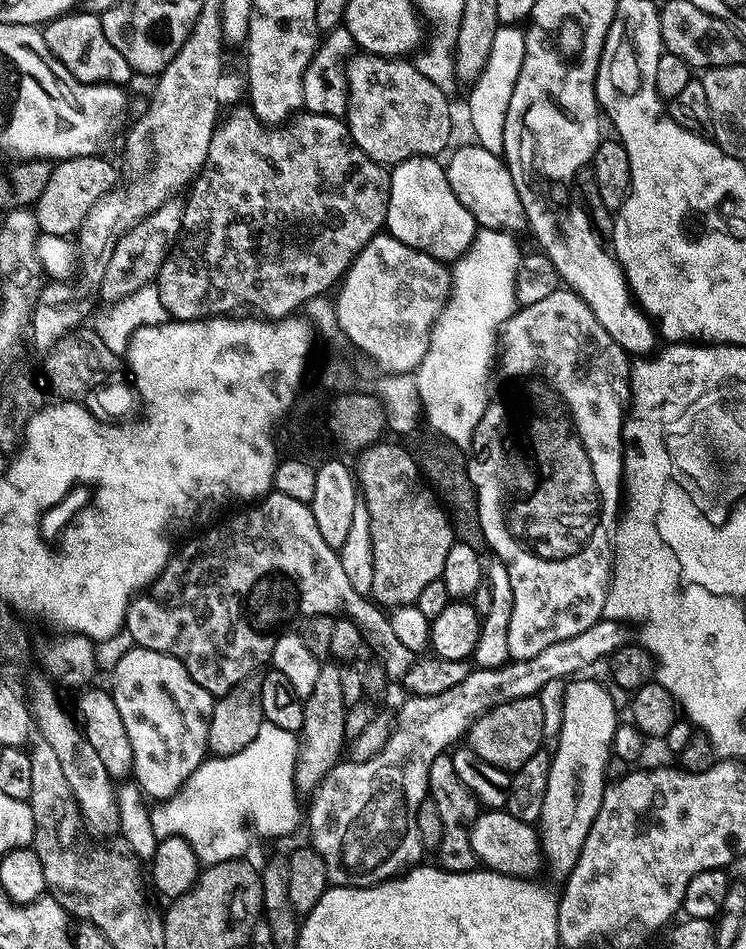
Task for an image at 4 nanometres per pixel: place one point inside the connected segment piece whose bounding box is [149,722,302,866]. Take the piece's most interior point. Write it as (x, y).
(255, 787)

